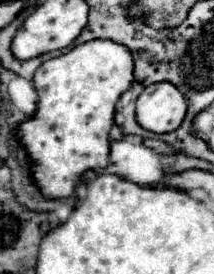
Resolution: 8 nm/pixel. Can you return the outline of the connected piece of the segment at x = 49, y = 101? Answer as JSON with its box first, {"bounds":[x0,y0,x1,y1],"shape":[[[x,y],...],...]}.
{"bounds":[17,41,133,199],"shape":[[[87,41],[69,53],[41,63],[33,85],[39,95],[33,117],[17,125],[17,141],[29,159],[31,181],[45,199],[73,195],[81,175],[89,169],[101,171],[109,157],[109,129],[115,105],[133,83],[133,57],[125,45],[113,41]]]}

